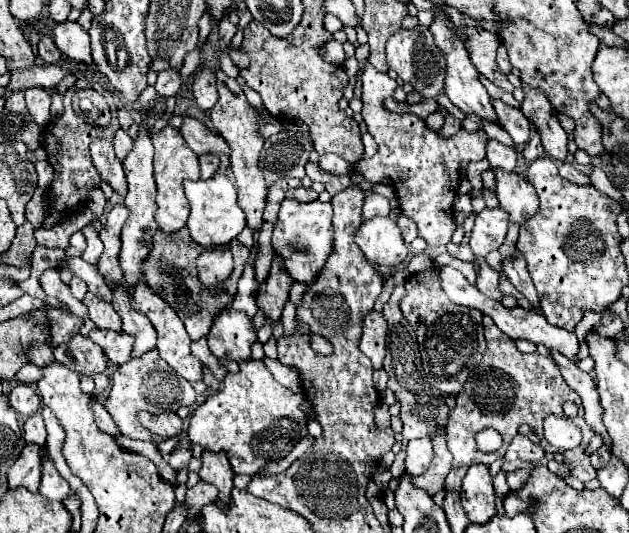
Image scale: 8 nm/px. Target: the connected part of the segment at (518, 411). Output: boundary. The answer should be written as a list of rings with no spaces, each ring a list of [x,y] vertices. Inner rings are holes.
[[[483,316],[483,330],[485,330],[485,338],[487,338],[487,352],[485,352],[479,368],[467,378],[463,390],[457,394],[457,398],[455,398],[457,406],[449,412],[449,424],[445,428],[447,436],[449,436],[447,446],[453,454],[453,466],[445,478],[445,490],[459,492],[463,476],[471,464],[491,464],[491,462],[503,458],[507,446],[517,436],[517,428],[521,424],[533,426],[537,430],[537,436],[541,438],[541,446],[547,452],[555,452],[555,448],[543,436],[543,422],[549,414],[565,418],[565,414],[563,414],[565,402],[573,402],[579,408],[579,414],[571,420],[581,428],[581,434],[583,434],[583,440],[577,448],[573,448],[571,452],[563,452],[565,464],[571,466],[571,474],[575,478],[579,478],[581,482],[593,480],[597,474],[595,474],[593,466],[589,464],[589,458],[583,454],[583,450],[587,448],[587,444],[591,442],[595,432],[587,426],[587,422],[583,418],[585,410],[581,410],[581,398],[577,398],[577,392],[569,390],[567,382],[563,382],[561,372],[557,370],[557,364],[551,358],[545,358],[537,352],[525,354],[525,352],[517,350],[515,342],[509,340],[507,334],[501,334],[501,330],[489,330],[489,316]],[[483,428],[495,428],[503,436],[503,446],[493,454],[483,454],[475,444],[475,434]]]

